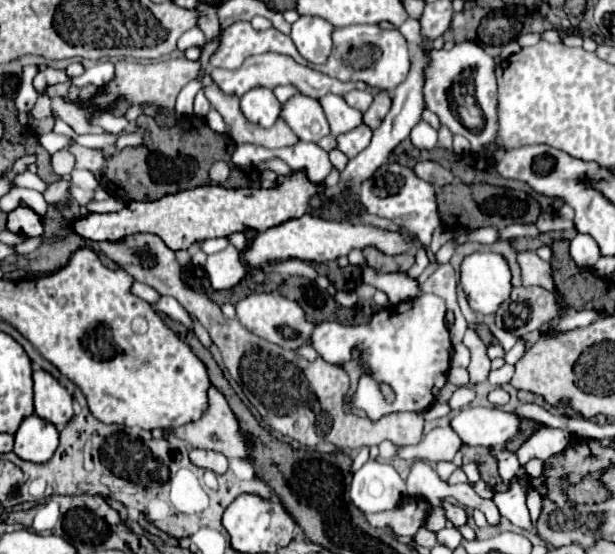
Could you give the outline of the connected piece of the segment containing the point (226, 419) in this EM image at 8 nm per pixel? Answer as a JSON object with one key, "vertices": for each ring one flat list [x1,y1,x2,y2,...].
{"vertices":[[209,386,207,396,209,396,209,408,205,408,205,416,201,416,201,420,183,424,181,428,163,428,163,432,165,432,167,436,175,436,175,438,181,438,181,440,189,442,193,448,215,450,215,452,225,454,227,458,247,458,247,456,249,456,247,440,245,440,243,432,239,430,237,418,235,418,235,414,231,412,231,408,229,408,225,396,223,396,215,386]]}

